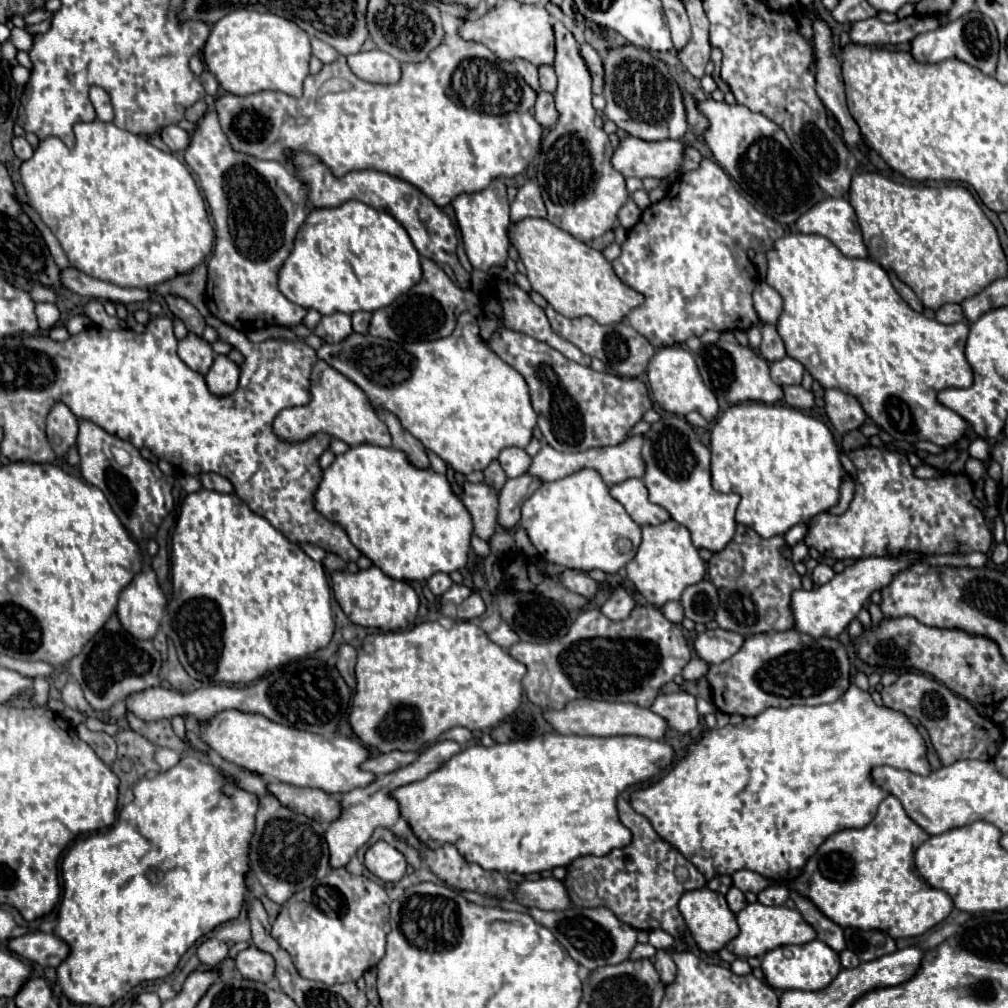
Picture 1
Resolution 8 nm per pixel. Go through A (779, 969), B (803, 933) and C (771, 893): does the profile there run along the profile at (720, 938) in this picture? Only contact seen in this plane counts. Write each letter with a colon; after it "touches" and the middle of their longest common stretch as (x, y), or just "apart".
A: apart
B: touches (738, 929)
C: apart

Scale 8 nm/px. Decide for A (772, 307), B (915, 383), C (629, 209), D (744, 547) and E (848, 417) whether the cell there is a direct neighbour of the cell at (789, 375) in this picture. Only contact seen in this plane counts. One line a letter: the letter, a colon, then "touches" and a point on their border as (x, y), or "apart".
A: apart
B: touches (797, 360)
C: apart
D: apart
E: apart

